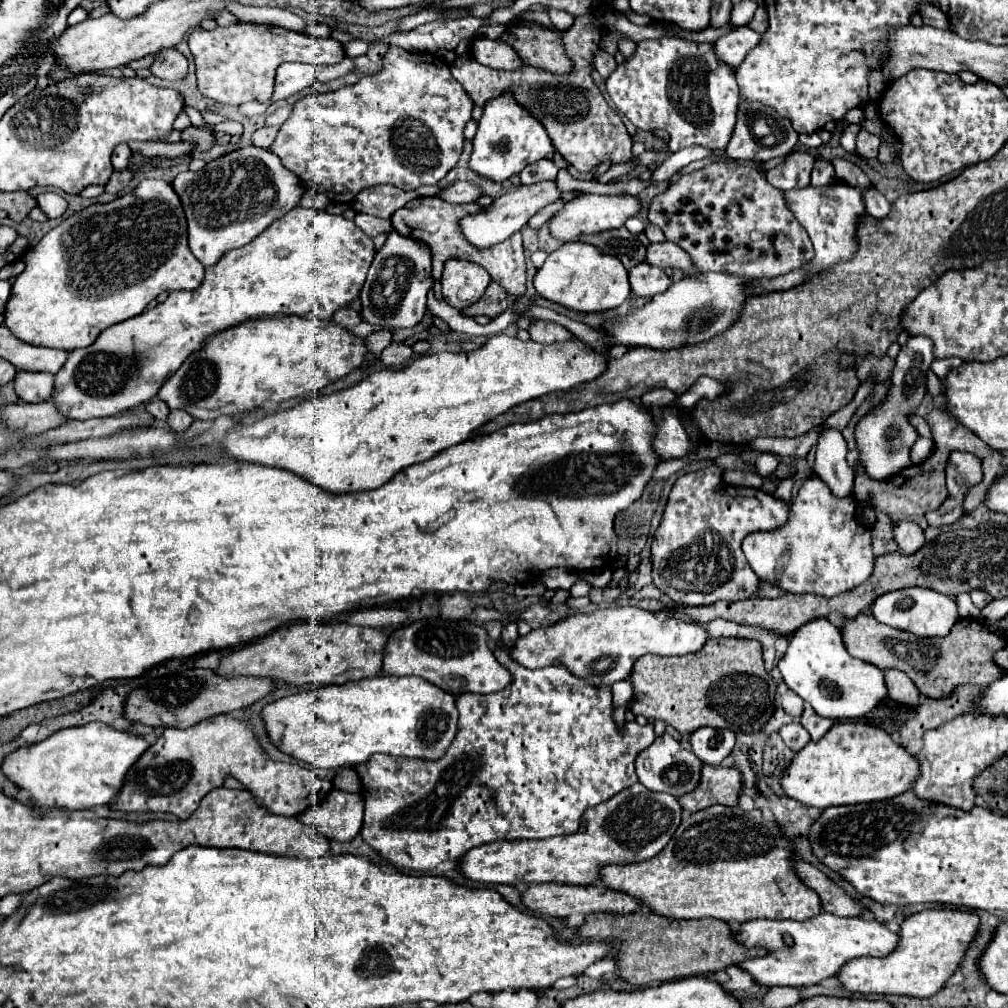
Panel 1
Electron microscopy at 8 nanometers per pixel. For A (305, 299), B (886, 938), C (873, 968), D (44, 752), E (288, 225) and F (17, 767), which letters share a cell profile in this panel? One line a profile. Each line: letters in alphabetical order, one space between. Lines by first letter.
A E
B
C
D F

